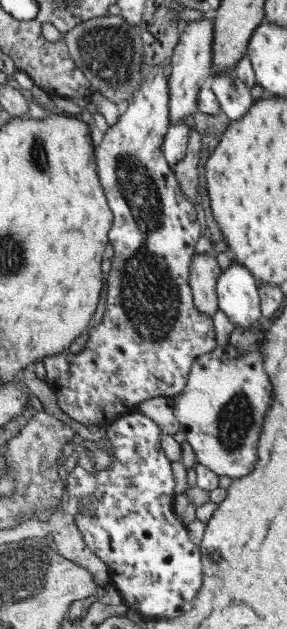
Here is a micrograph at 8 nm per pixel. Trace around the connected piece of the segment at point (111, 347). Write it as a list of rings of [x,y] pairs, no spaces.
[[[154,65],[147,69],[144,73],[142,86],[138,87],[133,96],[128,100],[126,110],[120,114],[114,125],[108,126],[98,146],[94,147],[96,172],[100,186],[103,188],[108,208],[113,216],[111,227],[107,232],[107,240],[112,245],[113,255],[110,258],[111,267],[106,280],[107,295],[104,302],[105,311],[98,324],[84,330],[84,332],[88,333],[88,338],[86,338],[86,344],[84,344],[84,348],[80,352],[71,354],[68,351],[64,351],[56,355],[46,356],[42,360],[45,369],[45,383],[56,395],[58,408],[64,415],[72,418],[72,420],[76,420],[80,424],[95,424],[96,426],[105,427],[122,415],[136,413],[136,408],[144,400],[154,397],[174,397],[179,392],[182,392],[186,383],[186,377],[188,377],[188,372],[190,371],[190,366],[194,363],[194,360],[198,356],[207,354],[216,348],[216,341],[214,340],[215,330],[212,319],[208,315],[203,315],[196,310],[188,284],[188,267],[191,256],[194,254],[195,244],[199,239],[200,226],[196,219],[192,200],[182,192],[171,167],[168,166],[165,158],[162,156],[160,148],[163,137],[166,135],[167,128],[169,127],[167,75],[167,67],[164,65]]]

